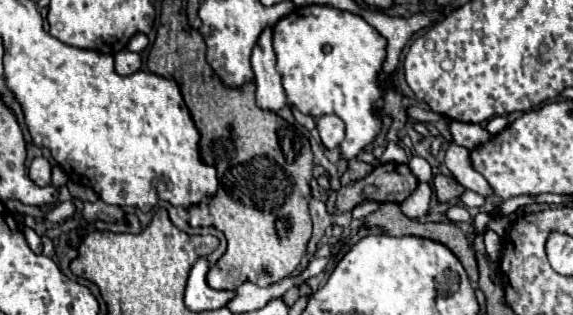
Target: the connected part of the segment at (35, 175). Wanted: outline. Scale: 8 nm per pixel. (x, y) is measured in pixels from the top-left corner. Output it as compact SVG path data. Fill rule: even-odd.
M40 156L40 158L34 158L30 168L28 168L28 176L30 180L36 184L36 186L50 186L52 184L52 168L50 168L50 162Z

